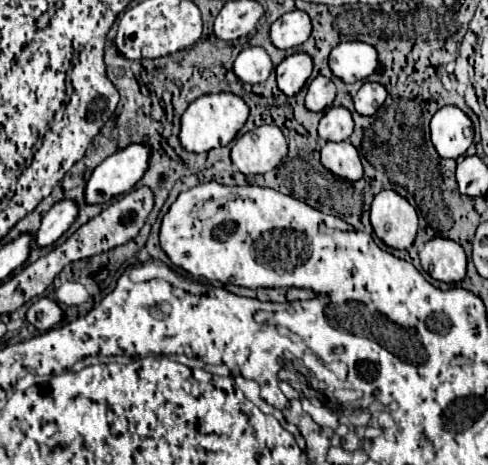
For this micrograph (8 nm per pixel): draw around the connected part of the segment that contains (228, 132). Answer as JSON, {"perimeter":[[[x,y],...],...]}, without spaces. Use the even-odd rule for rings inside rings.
{"perimeter":[[[217,93],[217,95],[201,95],[195,99],[185,113],[181,115],[181,131],[179,131],[179,143],[183,149],[191,153],[203,153],[215,147],[229,145],[237,131],[245,125],[249,117],[249,107],[245,101],[233,93]]]}

